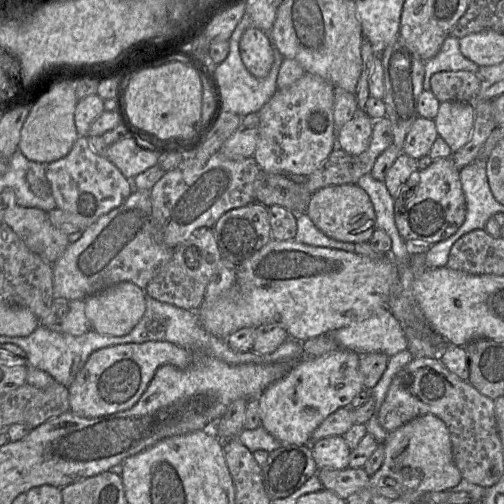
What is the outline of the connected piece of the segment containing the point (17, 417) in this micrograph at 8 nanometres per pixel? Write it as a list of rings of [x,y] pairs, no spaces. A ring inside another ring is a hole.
[[[54,381],[47,388],[28,383],[1,395],[3,426],[24,423],[32,428],[70,410],[69,388]]]

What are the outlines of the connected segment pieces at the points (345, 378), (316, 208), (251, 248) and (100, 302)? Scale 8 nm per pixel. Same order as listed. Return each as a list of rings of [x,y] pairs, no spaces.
[[[346,348],[316,358],[302,358],[287,375],[270,385],[258,399],[261,426],[282,444],[310,445],[315,429],[338,409],[351,407],[352,400],[364,389],[359,360],[357,352]]]
[[[357,184],[332,185],[312,194],[306,214],[326,236],[343,242],[368,242],[376,230],[373,203],[364,189]]]
[[[254,201],[219,217],[213,232],[221,258],[238,265],[271,240],[267,208]]]
[[[131,282],[112,285],[84,301],[91,329],[124,336],[142,319],[146,310],[144,289]]]

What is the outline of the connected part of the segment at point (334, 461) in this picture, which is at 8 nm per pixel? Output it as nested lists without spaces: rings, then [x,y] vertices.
[[[329,436],[311,443],[311,451],[319,469],[343,470],[349,467],[350,448],[343,436]]]

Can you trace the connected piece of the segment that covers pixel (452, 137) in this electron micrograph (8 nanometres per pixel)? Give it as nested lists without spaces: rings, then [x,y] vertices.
[[[441,102],[434,121],[438,135],[446,141],[452,153],[457,152],[471,136],[475,121],[474,102]]]

